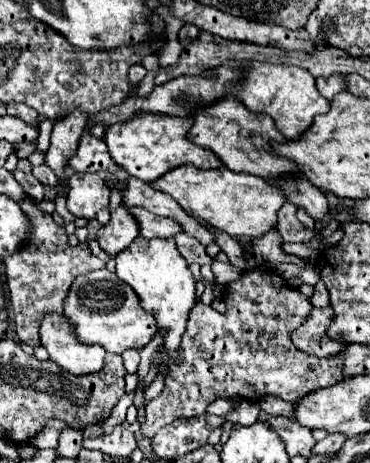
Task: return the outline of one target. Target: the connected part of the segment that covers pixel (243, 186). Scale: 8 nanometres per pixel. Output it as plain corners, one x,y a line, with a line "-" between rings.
181,164
179,168
173,168
171,172
159,176
159,180
155,180
155,184
151,186
175,198
183,210
205,220
213,228
227,232
233,238
263,236
275,226
277,210
285,202
283,192
279,192
279,188
271,186
263,178
247,172
231,172
227,166
215,170
201,170
191,164

